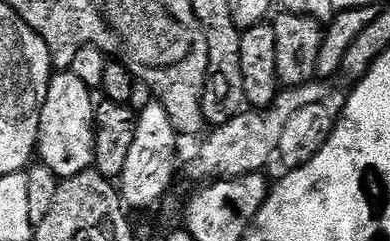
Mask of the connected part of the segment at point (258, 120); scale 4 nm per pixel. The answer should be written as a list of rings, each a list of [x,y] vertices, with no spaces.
[[[313,79],[299,87],[282,88],[271,107],[265,110],[247,109],[223,125],[216,126],[197,153],[188,161],[185,169],[193,179],[209,181],[217,178],[242,178],[246,174],[256,174],[274,156],[280,145],[281,136],[289,123],[289,118],[306,105],[324,102],[328,97],[326,87]]]

